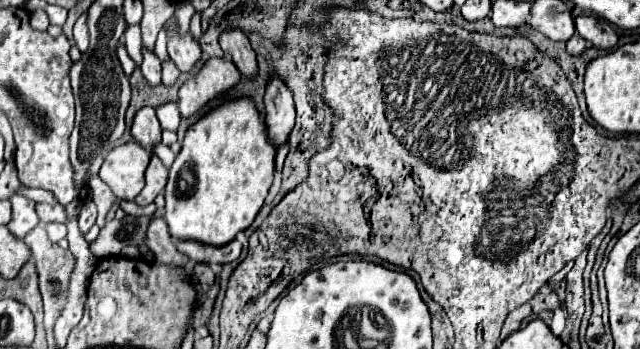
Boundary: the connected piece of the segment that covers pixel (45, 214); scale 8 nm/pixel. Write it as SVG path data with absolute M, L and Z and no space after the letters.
M36 203L36 210L39 218L41 218L40 220L44 223L57 222L64 224L68 220L65 207L61 204Z

